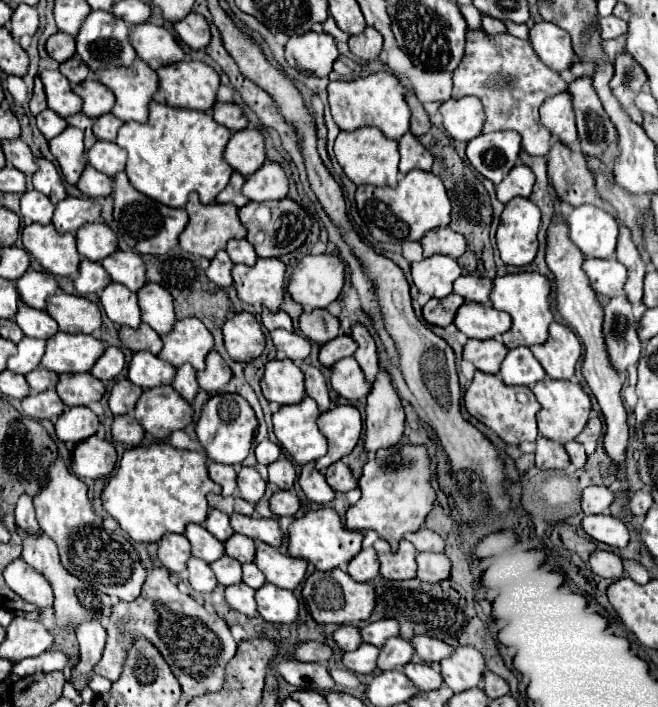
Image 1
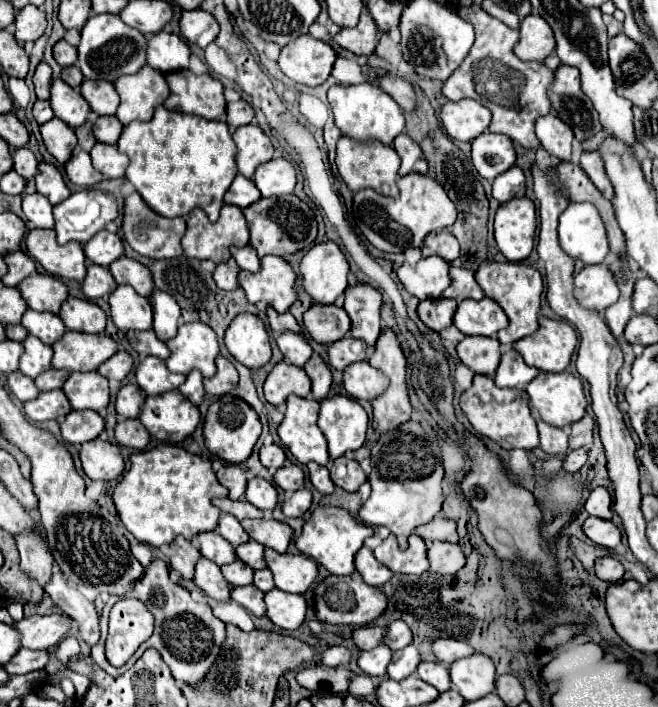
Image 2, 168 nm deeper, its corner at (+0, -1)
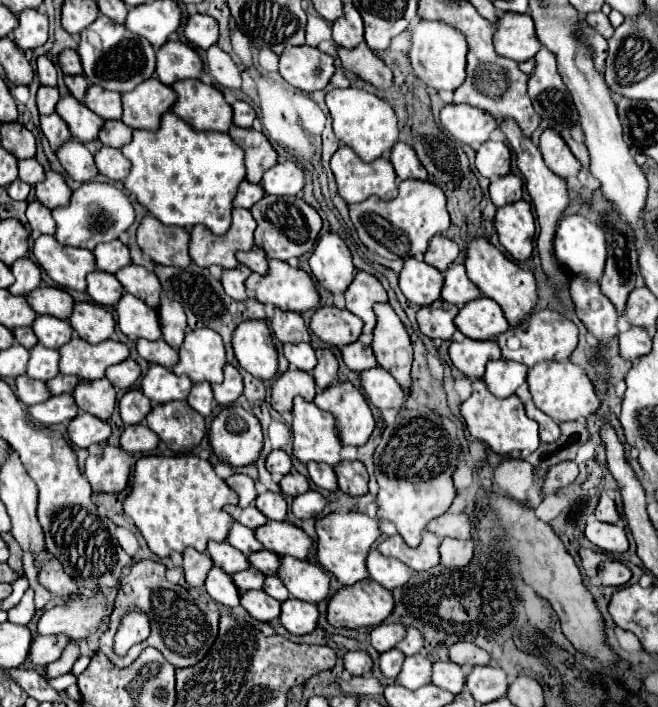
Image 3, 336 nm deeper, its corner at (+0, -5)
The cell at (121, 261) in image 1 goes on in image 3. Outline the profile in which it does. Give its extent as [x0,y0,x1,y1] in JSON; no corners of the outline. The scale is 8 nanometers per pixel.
[116,265,160,307]

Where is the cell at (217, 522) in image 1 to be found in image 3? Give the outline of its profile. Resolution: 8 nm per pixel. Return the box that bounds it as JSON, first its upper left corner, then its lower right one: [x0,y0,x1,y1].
[228,523,262,555]

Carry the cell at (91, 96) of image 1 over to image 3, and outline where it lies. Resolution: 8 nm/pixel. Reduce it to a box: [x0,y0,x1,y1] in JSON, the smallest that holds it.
[84,85,122,119]

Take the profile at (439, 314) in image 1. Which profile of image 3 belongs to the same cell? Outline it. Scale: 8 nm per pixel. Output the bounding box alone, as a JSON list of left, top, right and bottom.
[418,299,458,339]

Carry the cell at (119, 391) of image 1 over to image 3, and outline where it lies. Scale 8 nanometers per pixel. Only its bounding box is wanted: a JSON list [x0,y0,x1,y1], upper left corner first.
[118,389,152,425]

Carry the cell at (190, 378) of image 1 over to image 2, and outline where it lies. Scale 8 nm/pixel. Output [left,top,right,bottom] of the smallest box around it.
[180,371,206,405]

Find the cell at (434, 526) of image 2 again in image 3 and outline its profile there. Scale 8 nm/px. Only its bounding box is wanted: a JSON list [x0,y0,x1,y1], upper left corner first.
[426,513,470,539]

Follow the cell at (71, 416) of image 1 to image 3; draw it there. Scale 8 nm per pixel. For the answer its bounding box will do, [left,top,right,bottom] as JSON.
[68,413,110,447]

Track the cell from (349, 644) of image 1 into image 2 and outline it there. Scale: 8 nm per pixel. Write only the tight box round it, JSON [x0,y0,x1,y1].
[354,625,388,649]

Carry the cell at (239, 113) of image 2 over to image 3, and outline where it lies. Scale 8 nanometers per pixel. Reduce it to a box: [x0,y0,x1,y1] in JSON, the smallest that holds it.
[232,101,256,127]

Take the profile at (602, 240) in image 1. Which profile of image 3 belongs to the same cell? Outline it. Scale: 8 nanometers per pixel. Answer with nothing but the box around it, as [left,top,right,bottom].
[554,213,606,281]

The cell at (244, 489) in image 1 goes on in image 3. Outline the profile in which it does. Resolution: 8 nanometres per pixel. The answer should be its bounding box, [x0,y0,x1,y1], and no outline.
[254,491,286,521]

